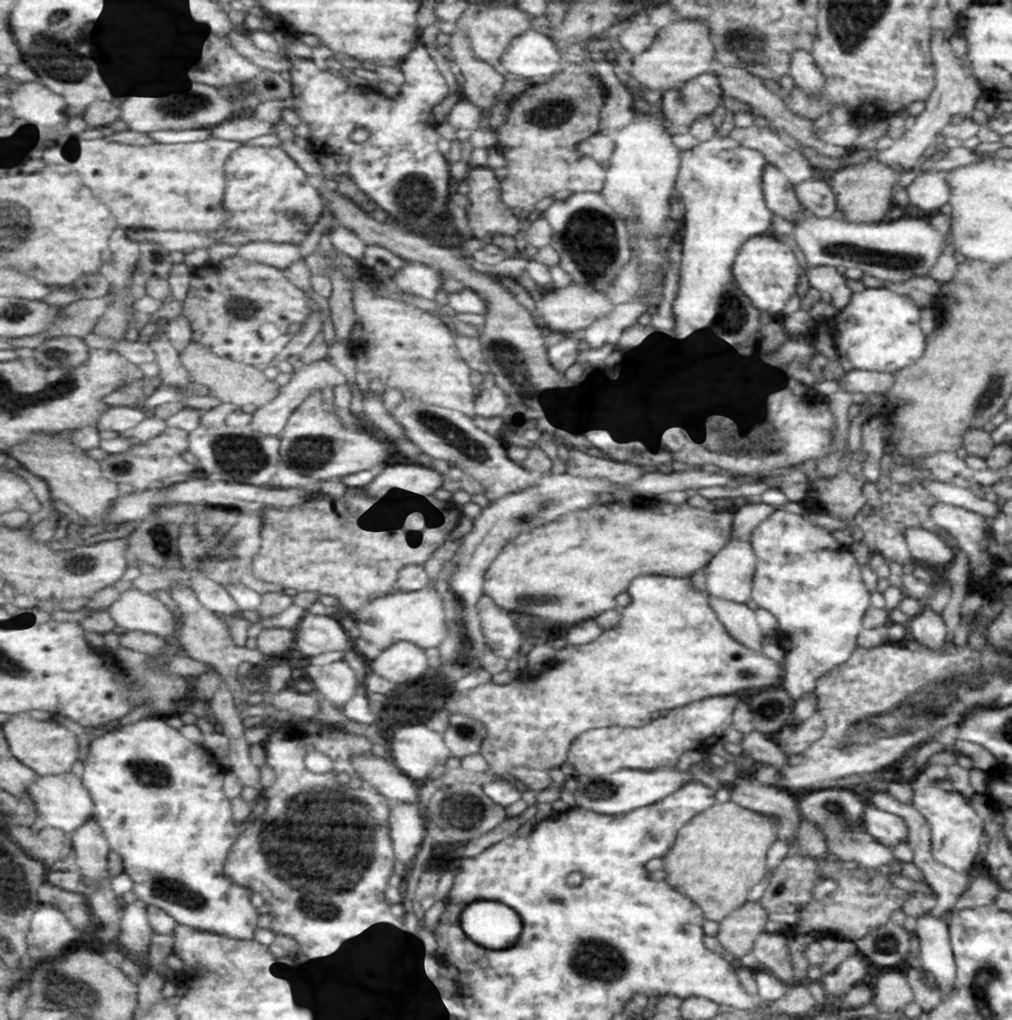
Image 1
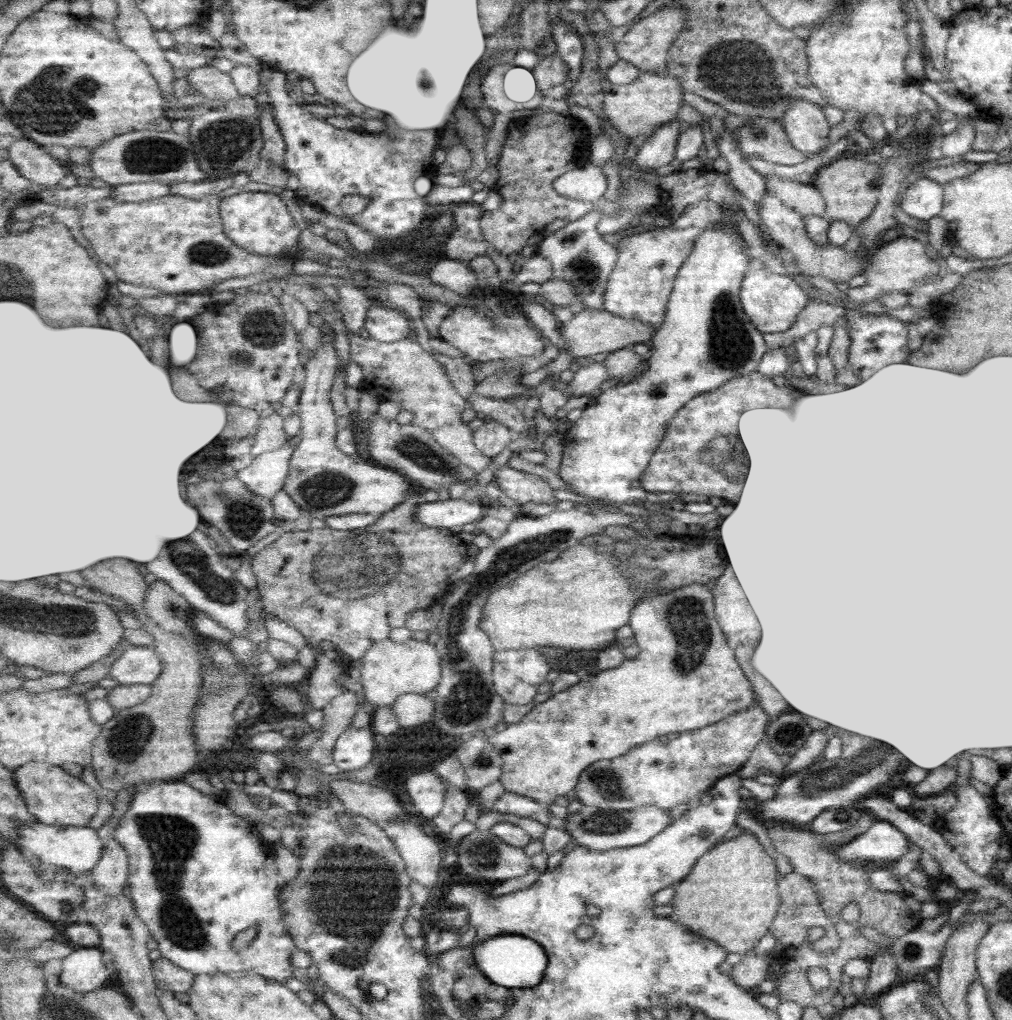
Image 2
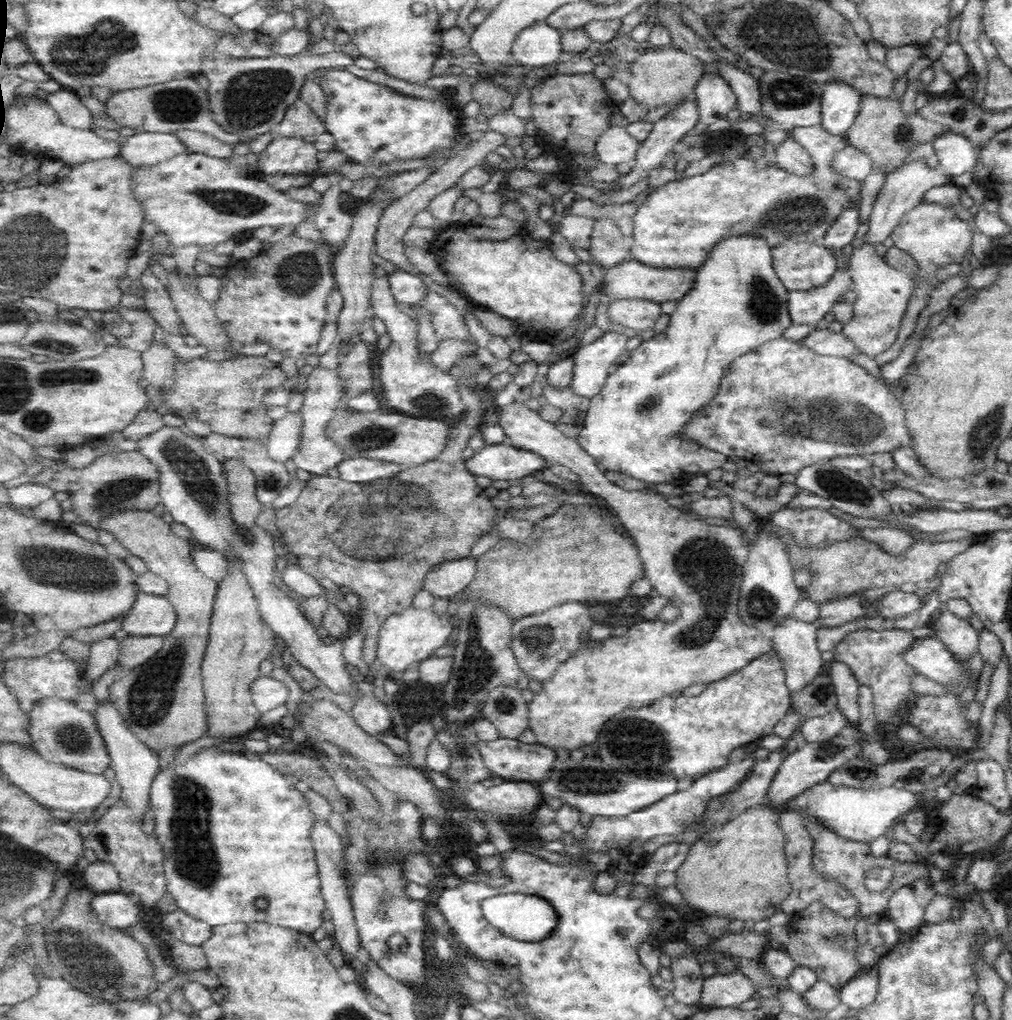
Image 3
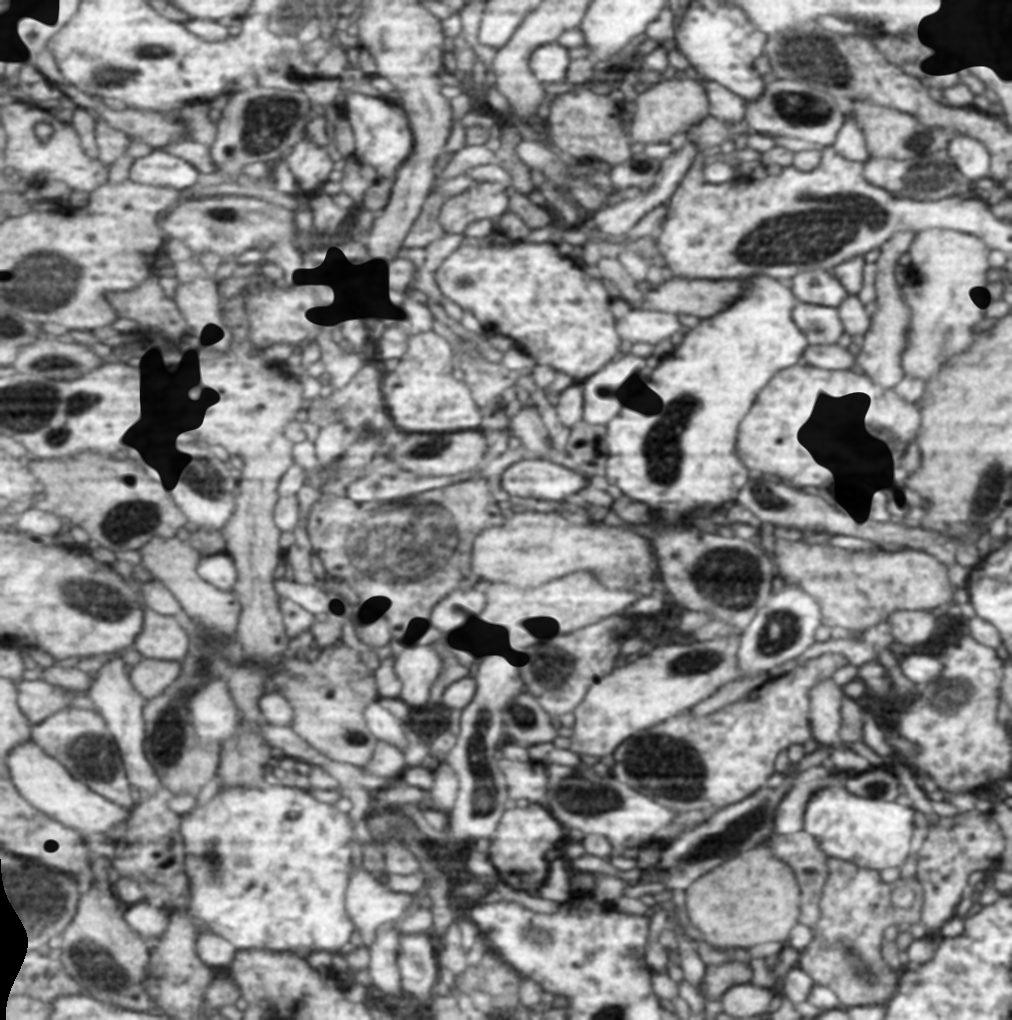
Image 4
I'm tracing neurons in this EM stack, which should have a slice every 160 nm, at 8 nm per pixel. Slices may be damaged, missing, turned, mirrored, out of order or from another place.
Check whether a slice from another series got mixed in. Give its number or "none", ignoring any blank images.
none

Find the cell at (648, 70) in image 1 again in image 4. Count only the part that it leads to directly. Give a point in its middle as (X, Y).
(674, 107)

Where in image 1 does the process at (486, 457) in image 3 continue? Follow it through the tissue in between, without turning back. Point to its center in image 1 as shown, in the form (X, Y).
(403, 482)

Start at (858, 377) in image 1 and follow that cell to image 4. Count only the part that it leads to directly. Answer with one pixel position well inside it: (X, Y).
(835, 358)

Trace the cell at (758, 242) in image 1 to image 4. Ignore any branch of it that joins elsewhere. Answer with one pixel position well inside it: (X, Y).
(821, 287)

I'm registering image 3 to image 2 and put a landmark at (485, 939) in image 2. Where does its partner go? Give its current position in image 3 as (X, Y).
(504, 894)

